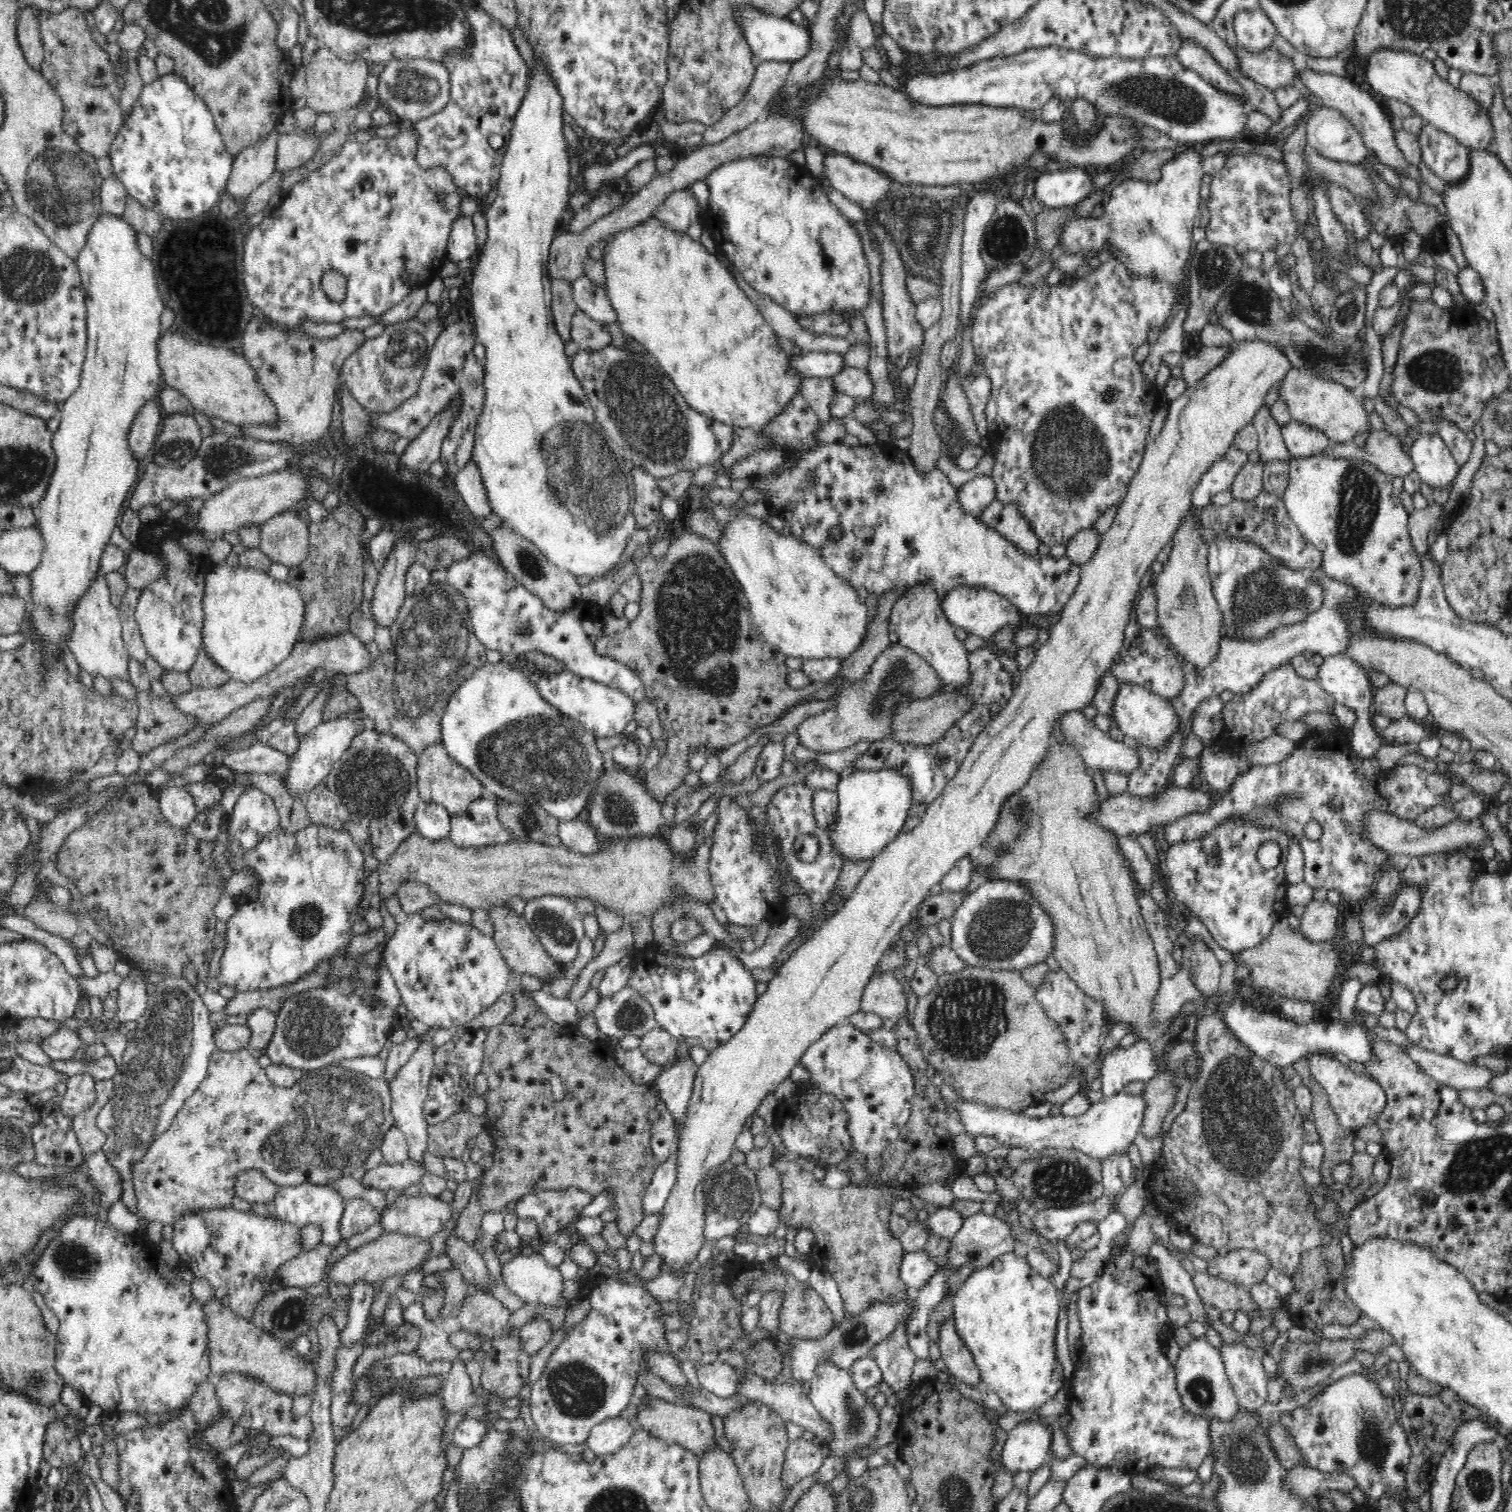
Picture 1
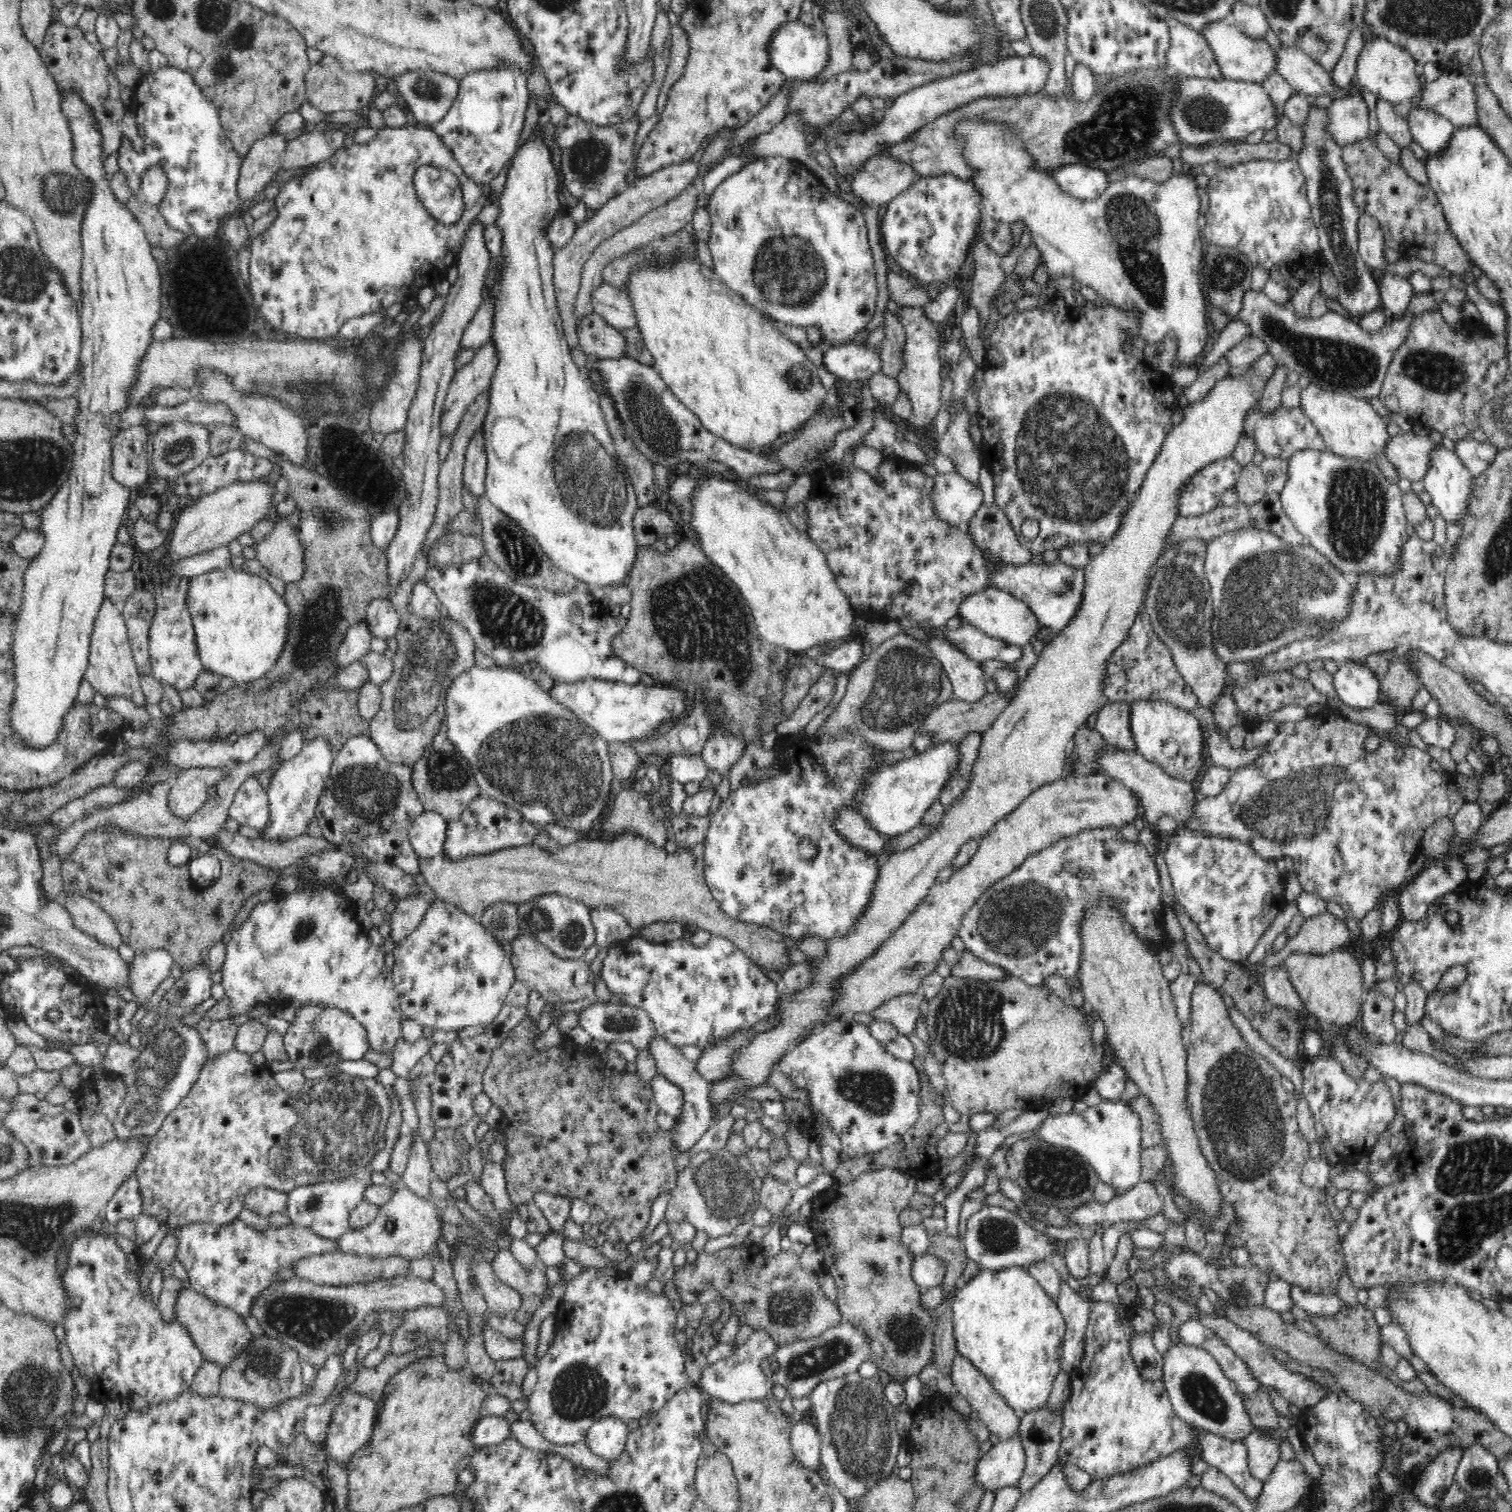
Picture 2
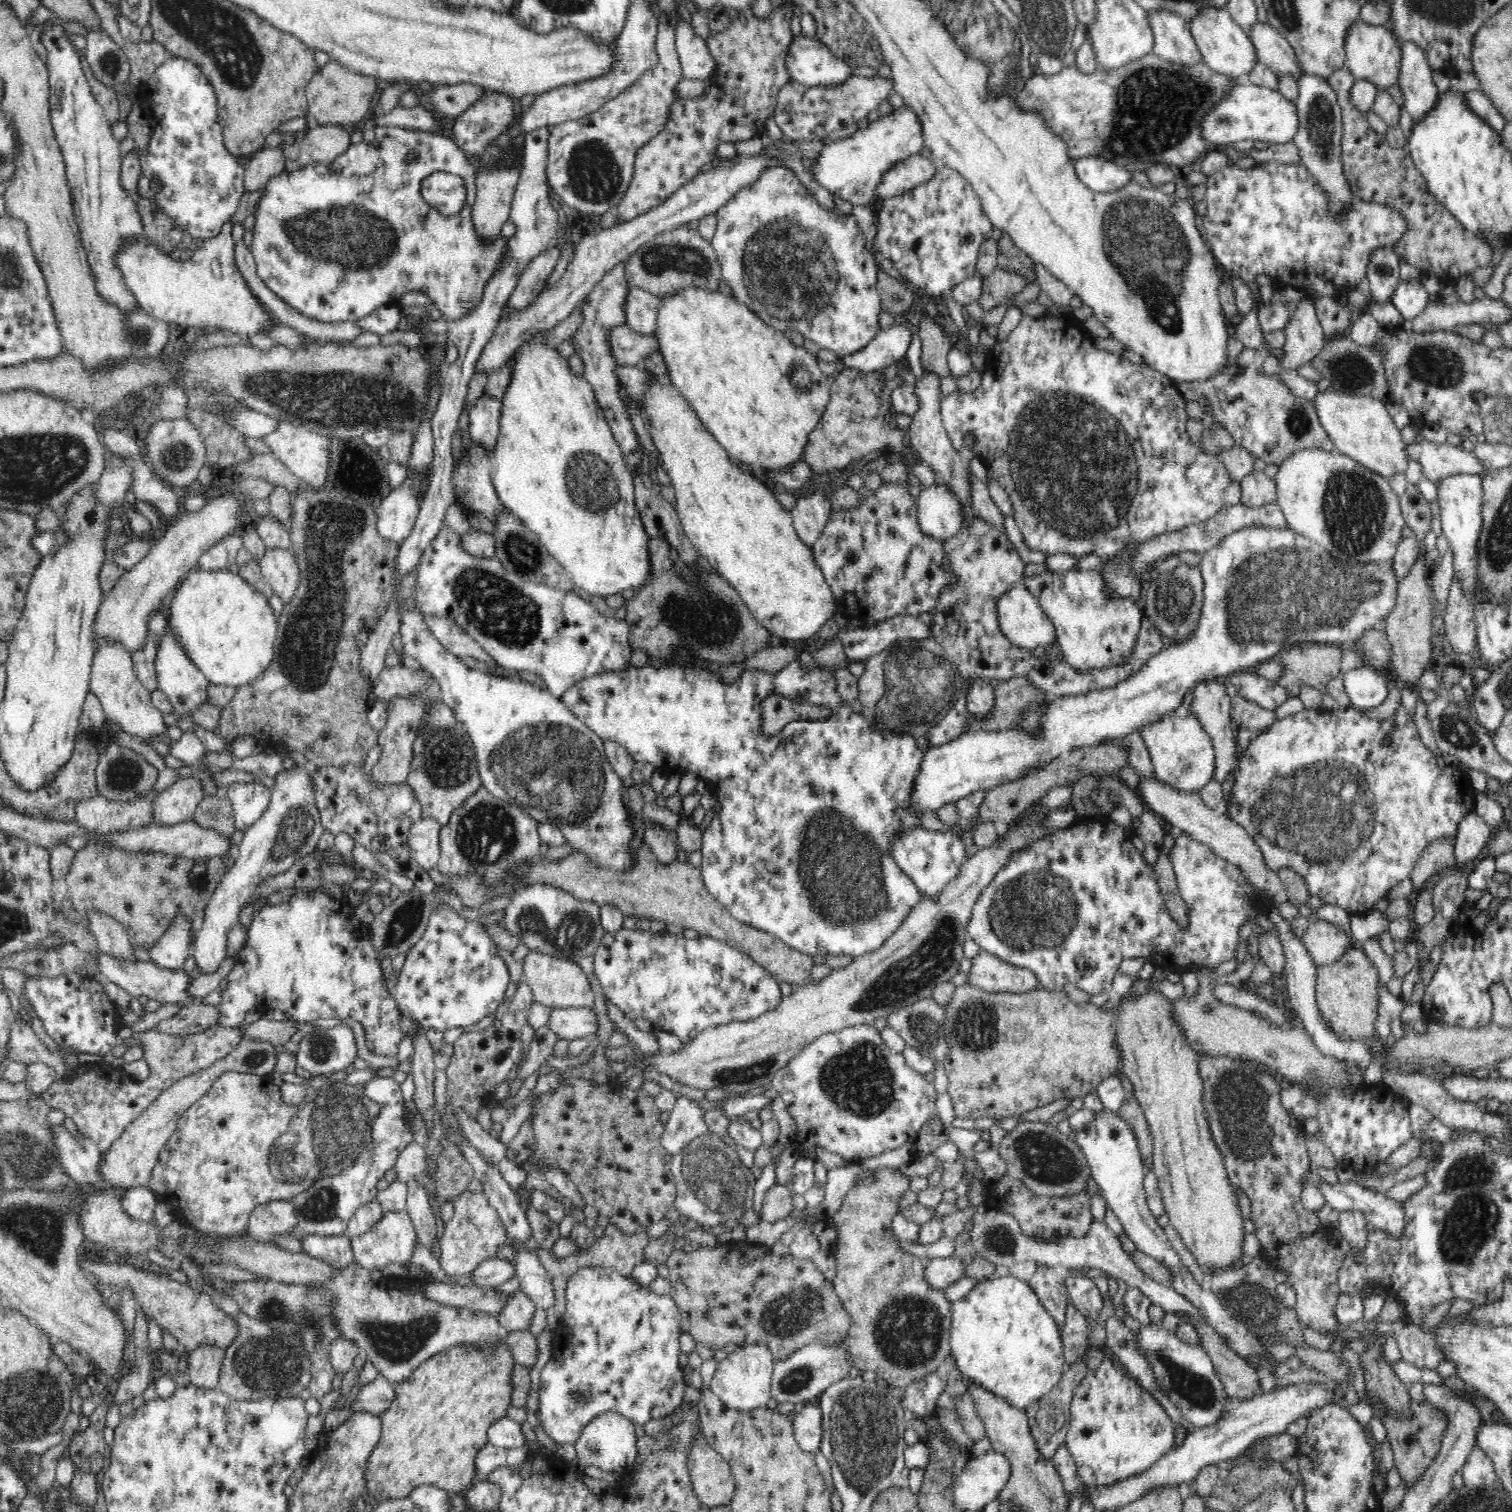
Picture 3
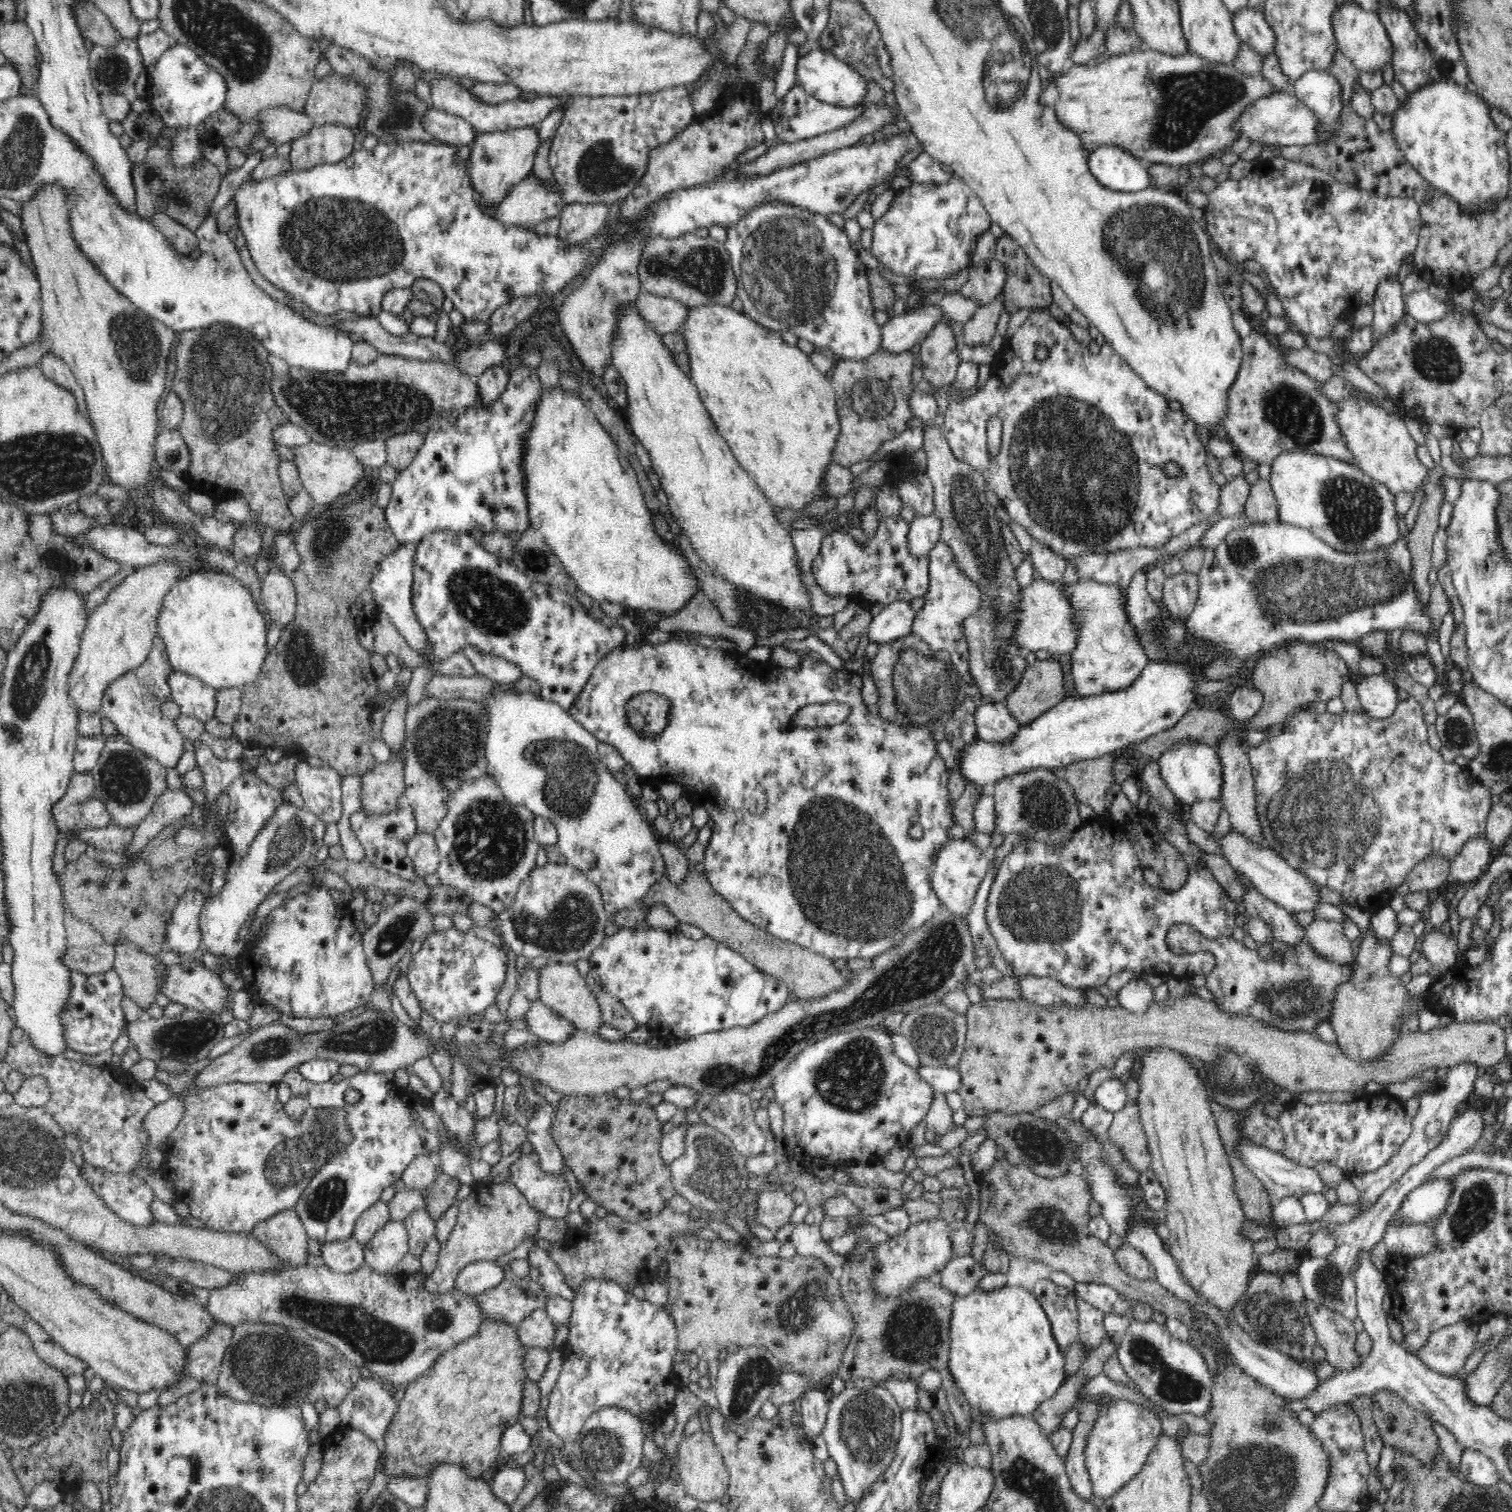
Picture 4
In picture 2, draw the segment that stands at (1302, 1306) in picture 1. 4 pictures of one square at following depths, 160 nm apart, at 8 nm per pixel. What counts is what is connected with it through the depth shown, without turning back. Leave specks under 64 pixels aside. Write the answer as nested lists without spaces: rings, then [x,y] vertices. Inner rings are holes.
[[[1358,1302],[1357,1308],[1352,1309],[1352,1307],[1344,1303],[1344,1308],[1340,1312],[1336,1312],[1334,1318],[1322,1318],[1321,1316],[1315,1316],[1315,1314],[1311,1314],[1311,1316],[1310,1321],[1319,1330],[1318,1337],[1331,1349],[1348,1354],[1354,1361],[1366,1365],[1369,1369],[1383,1364],[1380,1344],[1384,1340],[1380,1340],[1380,1327],[1378,1327],[1379,1325],[1374,1319],[1372,1309],[1369,1309],[1367,1305],[1362,1306]]]

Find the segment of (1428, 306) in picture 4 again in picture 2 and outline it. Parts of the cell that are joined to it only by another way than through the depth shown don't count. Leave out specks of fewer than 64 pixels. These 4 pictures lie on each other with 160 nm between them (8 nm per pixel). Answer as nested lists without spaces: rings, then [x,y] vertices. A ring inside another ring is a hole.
[[[1386,273],[1378,279],[1378,283],[1381,309],[1391,312],[1394,317],[1404,316],[1414,296],[1414,288],[1410,281]]]

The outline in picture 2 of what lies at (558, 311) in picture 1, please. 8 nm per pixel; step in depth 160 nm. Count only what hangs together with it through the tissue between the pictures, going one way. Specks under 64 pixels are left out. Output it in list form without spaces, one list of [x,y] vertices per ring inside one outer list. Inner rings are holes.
[[[682,162],[680,164],[670,164],[664,166],[650,177],[641,178],[626,188],[620,195],[612,198],[600,209],[590,212],[589,217],[575,230],[573,238],[555,252],[553,259],[553,287],[557,298],[557,308],[563,323],[563,333],[568,346],[578,348],[578,331],[576,315],[574,315],[574,302],[578,294],[581,274],[584,263],[592,255],[592,252],[608,238],[611,238],[618,230],[635,224],[640,218],[649,214],[652,210],[666,205],[670,200],[677,198],[678,195],[686,191],[694,182],[697,175],[701,172],[700,163]]]

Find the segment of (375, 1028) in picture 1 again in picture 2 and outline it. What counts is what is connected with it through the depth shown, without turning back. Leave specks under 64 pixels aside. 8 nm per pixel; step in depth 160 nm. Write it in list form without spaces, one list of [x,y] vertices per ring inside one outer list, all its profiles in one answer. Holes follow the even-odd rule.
[[[300,1008],[296,1020],[284,1039],[285,1054],[290,1062],[296,1062],[298,1069],[316,1068],[337,1064],[344,1060],[360,1060],[369,1048],[367,1029],[350,1012],[340,1008]],[[326,1044],[330,1050],[320,1050]]]

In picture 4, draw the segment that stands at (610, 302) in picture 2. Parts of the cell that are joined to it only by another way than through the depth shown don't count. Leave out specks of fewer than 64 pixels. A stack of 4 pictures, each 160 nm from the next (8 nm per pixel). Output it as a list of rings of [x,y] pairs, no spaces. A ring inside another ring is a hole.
[[[641,288],[635,302],[641,319],[661,335],[678,333],[689,316],[689,308],[684,303],[650,294],[644,288]]]

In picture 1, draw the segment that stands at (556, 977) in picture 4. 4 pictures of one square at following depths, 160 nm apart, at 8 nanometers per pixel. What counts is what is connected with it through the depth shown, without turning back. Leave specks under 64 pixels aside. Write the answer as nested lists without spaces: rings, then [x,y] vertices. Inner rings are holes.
[[[506,902],[492,904],[488,908],[488,912],[494,928],[492,938],[497,948],[500,949],[500,954],[504,957],[506,964],[511,968],[511,972],[531,974],[532,976],[537,976],[540,981],[544,980],[548,974],[558,972],[557,960],[548,955],[522,914],[516,914]]]

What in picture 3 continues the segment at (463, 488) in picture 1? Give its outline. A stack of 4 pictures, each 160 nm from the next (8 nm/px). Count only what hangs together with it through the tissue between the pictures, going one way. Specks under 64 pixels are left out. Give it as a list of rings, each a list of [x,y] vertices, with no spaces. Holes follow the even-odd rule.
[[[483,393],[469,408],[468,432],[472,442],[493,454],[500,428],[501,400]]]

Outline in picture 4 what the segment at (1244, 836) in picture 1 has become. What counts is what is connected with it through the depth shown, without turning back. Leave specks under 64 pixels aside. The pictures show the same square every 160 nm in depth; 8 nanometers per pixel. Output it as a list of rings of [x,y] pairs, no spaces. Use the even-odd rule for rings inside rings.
[[[1097,817],[1092,820],[1086,820],[1084,821],[1084,824],[1082,824],[1076,832],[1073,833],[1072,838],[1069,840],[1064,840],[1060,842],[1048,842],[1048,841],[1040,841],[1040,840],[1034,840],[1034,839],[1028,839],[1026,841],[1020,841],[1016,846],[1011,850],[1009,854],[1006,854],[1003,862],[1001,863],[1001,867],[999,868],[998,872],[995,874],[995,878],[993,880],[993,883],[991,884],[989,896],[987,898],[987,906],[985,908],[985,918],[987,920],[987,924],[989,926],[989,929],[991,930],[992,936],[994,939],[996,939],[998,950],[1002,953],[1002,956],[1004,956],[1004,960],[1010,964],[1012,967],[1013,972],[1015,973],[1015,976],[1048,976],[1050,978],[1056,979],[1062,983],[1065,987],[1072,987],[1073,989],[1094,989],[1096,986],[1102,986],[1103,984],[1106,984],[1106,981],[1110,976],[1114,974],[1118,974],[1119,972],[1124,972],[1124,970],[1131,970],[1134,973],[1140,973],[1140,974],[1148,974],[1151,978],[1154,980],[1166,978],[1169,976],[1174,976],[1176,978],[1192,978],[1195,974],[1204,974],[1207,975],[1214,967],[1215,967],[1215,958],[1212,953],[1208,951],[1198,951],[1198,966],[1190,966],[1190,964],[1194,964],[1194,962],[1190,962],[1190,958],[1194,960],[1194,956],[1191,954],[1185,954],[1184,956],[1176,956],[1176,954],[1172,954],[1168,948],[1166,948],[1166,932],[1168,932],[1168,928],[1170,926],[1174,926],[1174,924],[1189,924],[1190,926],[1194,926],[1200,934],[1202,934],[1203,937],[1206,937],[1210,940],[1218,939],[1219,937],[1232,937],[1232,931],[1234,928],[1239,925],[1242,920],[1240,919],[1239,912],[1236,909],[1236,902],[1234,902],[1228,895],[1227,892],[1222,888],[1222,885],[1213,877],[1213,874],[1210,872],[1210,869],[1205,866],[1205,862],[1203,862],[1199,858],[1201,862],[1201,867],[1198,869],[1190,869],[1190,866],[1188,866],[1188,880],[1186,880],[1186,884],[1182,886],[1182,888],[1179,888],[1177,891],[1166,891],[1164,890],[1164,887],[1160,886],[1152,886],[1146,880],[1144,879],[1144,872],[1142,871],[1144,866],[1141,864],[1139,856],[1136,854],[1134,845],[1132,845],[1131,840],[1128,838],[1127,832],[1124,829],[1124,825],[1121,825],[1117,823],[1117,821],[1114,821],[1110,817]]]

